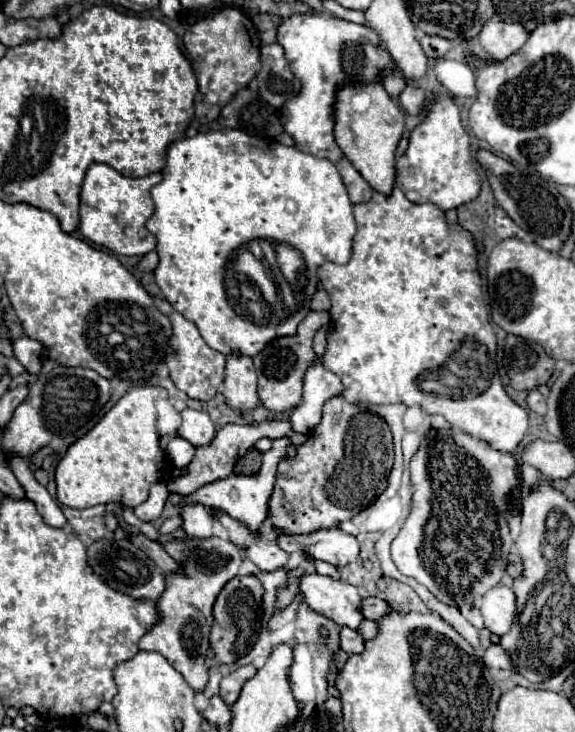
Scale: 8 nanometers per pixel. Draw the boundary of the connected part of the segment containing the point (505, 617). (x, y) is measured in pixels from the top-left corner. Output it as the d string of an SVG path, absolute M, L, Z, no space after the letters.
M494 587L484 595L484 603L480 601L480 613L484 617L484 625L494 635L504 635L510 631L516 615L516 599L510 587Z

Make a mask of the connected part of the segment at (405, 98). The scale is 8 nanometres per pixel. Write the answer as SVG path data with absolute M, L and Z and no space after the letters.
M406 85L406 89L400 93L398 101L400 101L400 105L406 109L406 113L416 115L416 113L420 113L420 109L422 109L426 97L424 97L424 91L420 91L418 87Z

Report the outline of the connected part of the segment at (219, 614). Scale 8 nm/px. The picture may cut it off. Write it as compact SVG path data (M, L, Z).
M236 575L220 591L214 603L214 625L210 633L210 645L220 663L234 663L236 659L244 657L258 641L258 635L262 631L260 621L264 617L262 597L264 597L264 587L258 581L258 577L252 577L252 575L250 577Z

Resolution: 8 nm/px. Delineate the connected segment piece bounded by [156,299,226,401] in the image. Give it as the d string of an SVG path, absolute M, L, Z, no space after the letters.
M156 299L156 307L170 317L172 321L172 339L168 343L168 347L174 351L172 357L168 357L166 365L170 369L170 379L174 381L174 385L184 391L190 399L196 399L196 401L210 401L220 385L224 383L224 361L226 357L214 349L210 349L206 345L206 341L200 337L198 329L194 323L190 323L188 319L184 319L178 311L174 311L174 307L168 303L168 301L162 301L162 299Z

